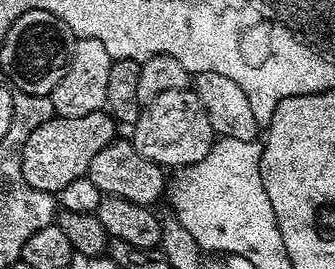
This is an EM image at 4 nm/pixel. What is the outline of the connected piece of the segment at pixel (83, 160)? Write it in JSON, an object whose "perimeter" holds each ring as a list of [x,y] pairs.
{"perimeter":[[[103,110],[92,114],[80,114],[80,118],[64,118],[54,116],[44,126],[36,126],[32,134],[28,134],[28,142],[24,142],[22,151],[22,173],[24,182],[41,192],[57,194],[68,186],[68,182],[76,182],[76,178],[87,175],[92,166],[92,158],[104,150],[116,139],[116,121],[109,111]]]}

